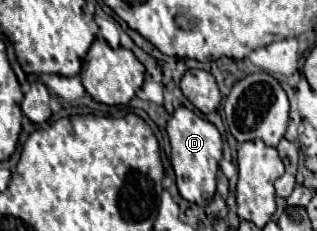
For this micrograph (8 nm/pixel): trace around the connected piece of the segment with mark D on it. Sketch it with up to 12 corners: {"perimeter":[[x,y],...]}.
{"perimeter":[[180,107],[166,125],[180,195],[216,193],[222,137]]}

